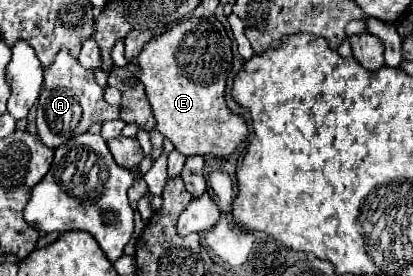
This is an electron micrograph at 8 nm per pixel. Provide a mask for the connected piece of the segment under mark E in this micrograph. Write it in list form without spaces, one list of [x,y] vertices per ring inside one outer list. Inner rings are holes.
[[[189,18],[175,24],[171,30],[155,36],[137,56],[141,66],[141,82],[147,90],[147,100],[157,120],[157,130],[173,142],[185,156],[229,156],[241,142],[247,140],[247,124],[243,116],[233,114],[225,104],[225,82],[231,72],[231,38],[225,26],[215,18]]]

